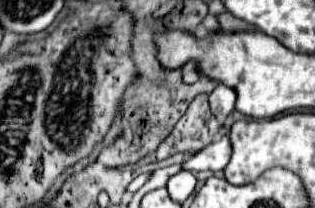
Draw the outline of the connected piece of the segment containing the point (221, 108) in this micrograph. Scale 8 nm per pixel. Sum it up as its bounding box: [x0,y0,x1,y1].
[210,85,236,121]

